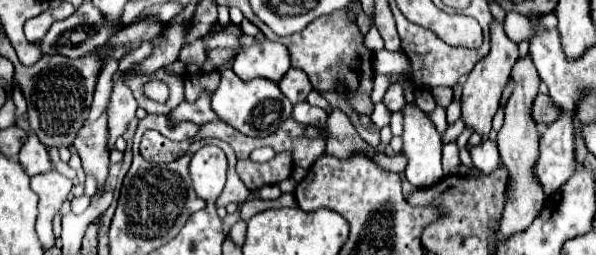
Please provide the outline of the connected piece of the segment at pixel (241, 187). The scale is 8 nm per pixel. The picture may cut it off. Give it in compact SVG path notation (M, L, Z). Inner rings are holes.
M235 154L233 158L228 158L228 170L227 170L227 181L221 196L216 200L216 207L226 207L227 204L235 202L235 204L243 204L249 196L249 190L245 188L245 184L241 182L241 178L237 176L235 170L237 160Z

